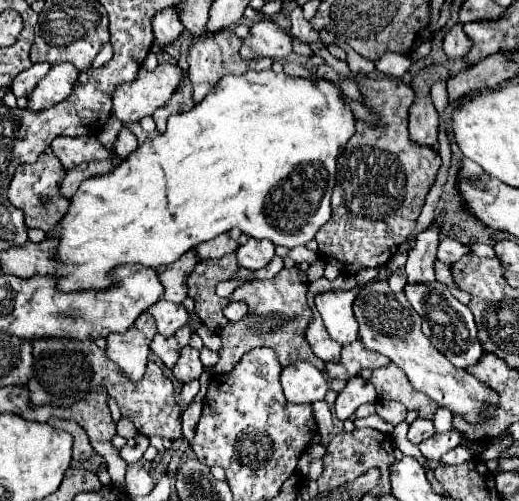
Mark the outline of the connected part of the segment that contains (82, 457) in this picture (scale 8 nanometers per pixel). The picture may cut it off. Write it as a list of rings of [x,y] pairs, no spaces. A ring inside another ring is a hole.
[[[53,417],[47,423],[55,429],[63,429],[63,431],[71,433],[71,437],[73,437],[73,459],[75,461],[87,461],[91,455],[95,455],[95,449],[91,447],[91,443],[87,439],[87,433],[75,421],[63,421],[63,419]]]

